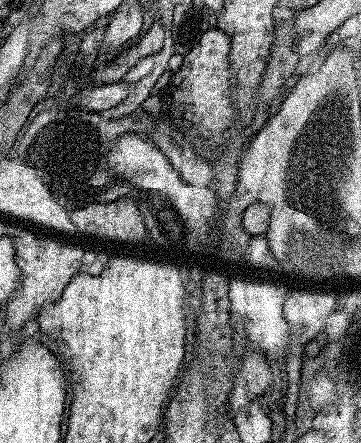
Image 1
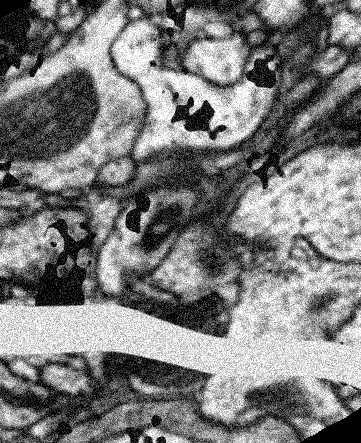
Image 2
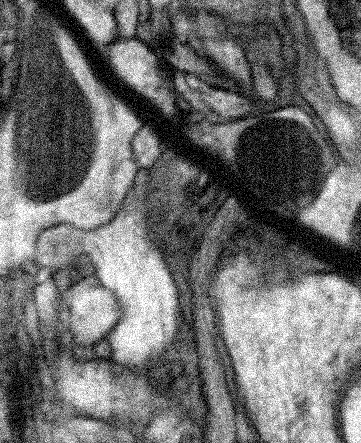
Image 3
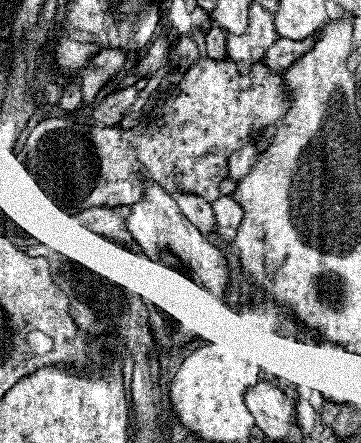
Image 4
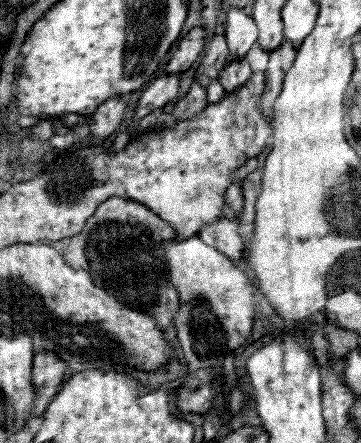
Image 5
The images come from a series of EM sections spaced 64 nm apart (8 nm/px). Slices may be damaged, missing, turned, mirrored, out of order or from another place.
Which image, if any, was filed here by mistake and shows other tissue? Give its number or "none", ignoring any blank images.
none

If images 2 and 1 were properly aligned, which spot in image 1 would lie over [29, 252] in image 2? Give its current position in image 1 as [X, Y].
[201, 87]

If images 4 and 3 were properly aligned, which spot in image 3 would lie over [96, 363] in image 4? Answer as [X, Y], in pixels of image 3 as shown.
[253, 282]

